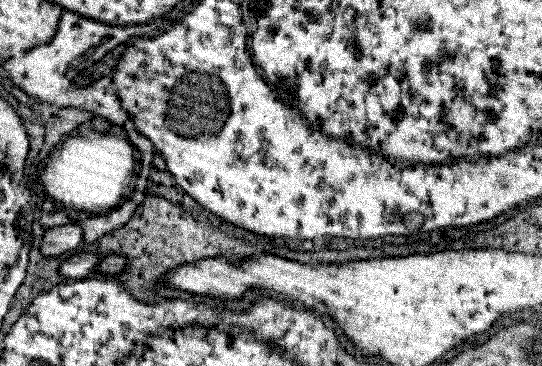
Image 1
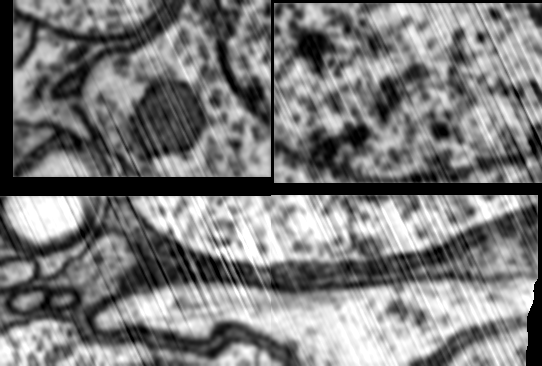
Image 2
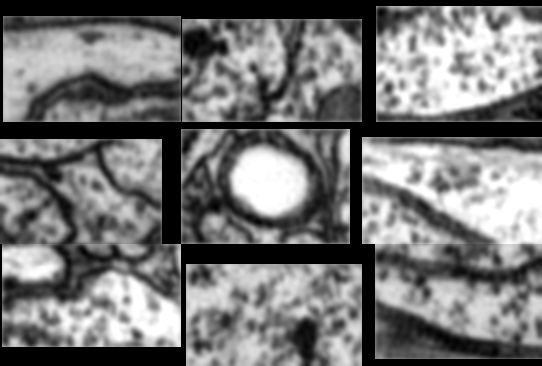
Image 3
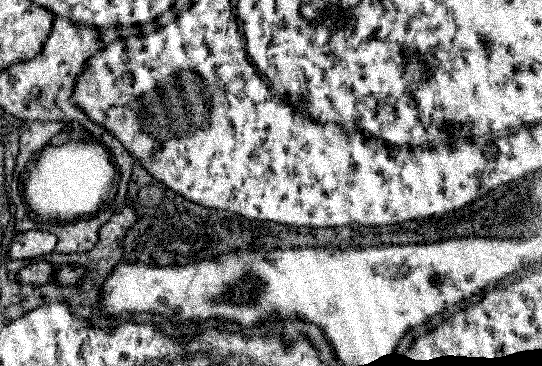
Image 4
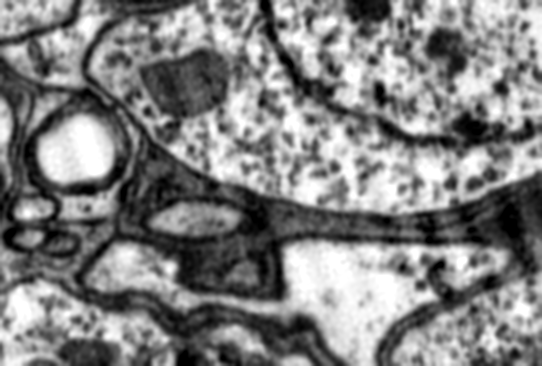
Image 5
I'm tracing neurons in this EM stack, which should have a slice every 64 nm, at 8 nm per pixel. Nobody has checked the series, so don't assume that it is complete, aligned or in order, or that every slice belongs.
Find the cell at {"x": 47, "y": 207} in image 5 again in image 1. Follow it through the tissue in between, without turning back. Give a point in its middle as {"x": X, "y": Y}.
{"x": 61, "y": 239}

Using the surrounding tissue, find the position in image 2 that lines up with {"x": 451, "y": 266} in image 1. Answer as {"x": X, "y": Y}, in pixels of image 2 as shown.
{"x": 411, "y": 295}

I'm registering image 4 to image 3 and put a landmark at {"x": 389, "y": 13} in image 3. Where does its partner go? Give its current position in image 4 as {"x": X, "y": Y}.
{"x": 341, "y": 123}

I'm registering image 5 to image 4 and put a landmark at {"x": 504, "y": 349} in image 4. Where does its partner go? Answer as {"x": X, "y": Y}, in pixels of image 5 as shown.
{"x": 504, "y": 353}

